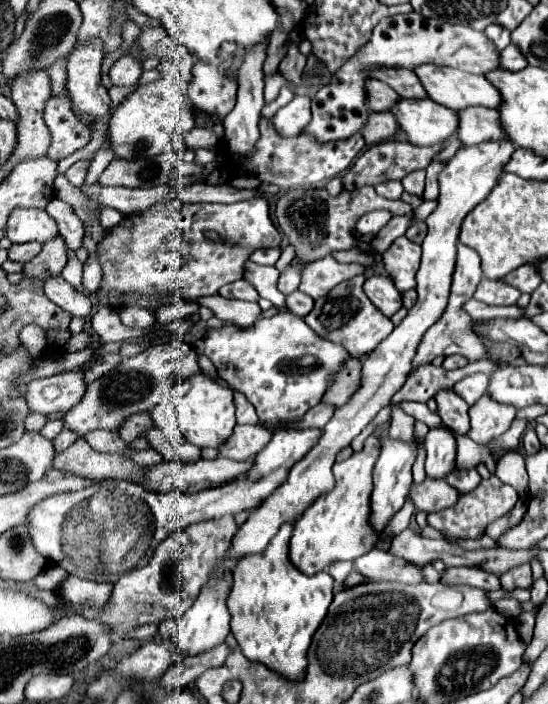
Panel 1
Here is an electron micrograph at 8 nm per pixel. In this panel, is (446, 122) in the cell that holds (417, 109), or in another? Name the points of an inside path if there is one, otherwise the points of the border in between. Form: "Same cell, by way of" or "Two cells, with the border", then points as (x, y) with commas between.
Same cell, by way of (423, 115), (430, 128)

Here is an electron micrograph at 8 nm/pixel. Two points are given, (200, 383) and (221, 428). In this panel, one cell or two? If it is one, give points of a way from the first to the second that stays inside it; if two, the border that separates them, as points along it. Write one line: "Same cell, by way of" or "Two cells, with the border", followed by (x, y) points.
Same cell, by way of (204, 410)

